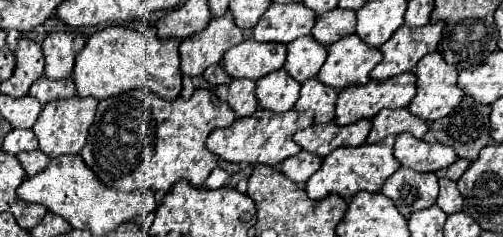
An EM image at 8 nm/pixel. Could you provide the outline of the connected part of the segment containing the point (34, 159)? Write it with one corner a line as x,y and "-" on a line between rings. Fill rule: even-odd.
35,149
31,153
19,153
17,159
21,161
23,169
27,171
27,177
33,177
35,173
43,171
49,165
49,161
51,161
51,157
47,157
45,153
39,153
39,149

